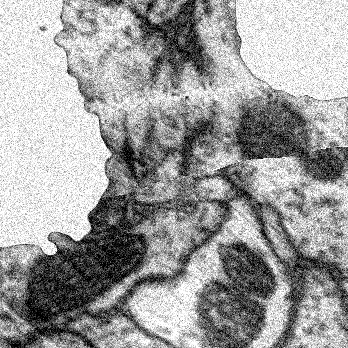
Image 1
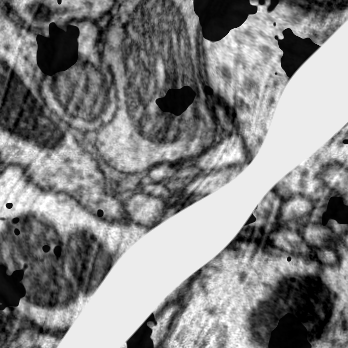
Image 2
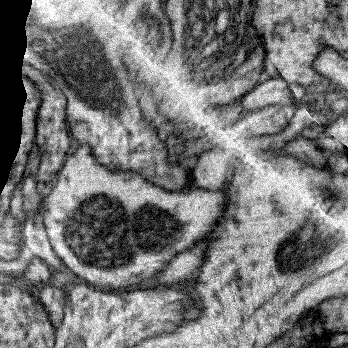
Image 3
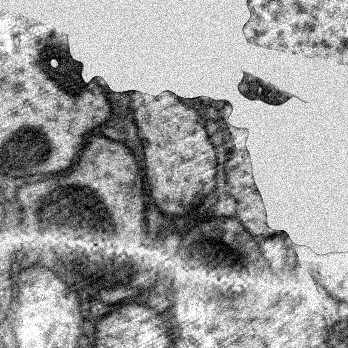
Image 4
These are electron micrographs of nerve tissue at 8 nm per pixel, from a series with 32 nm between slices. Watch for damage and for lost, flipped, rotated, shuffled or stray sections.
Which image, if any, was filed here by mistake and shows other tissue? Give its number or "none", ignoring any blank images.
4

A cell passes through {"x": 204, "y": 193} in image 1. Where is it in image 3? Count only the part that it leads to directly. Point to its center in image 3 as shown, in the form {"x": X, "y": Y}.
{"x": 214, "y": 169}

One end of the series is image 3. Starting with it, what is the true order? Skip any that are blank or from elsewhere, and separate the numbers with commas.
3, 2, 1

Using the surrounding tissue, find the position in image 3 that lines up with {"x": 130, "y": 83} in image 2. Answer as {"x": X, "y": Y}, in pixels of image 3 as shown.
{"x": 190, "y": 28}

